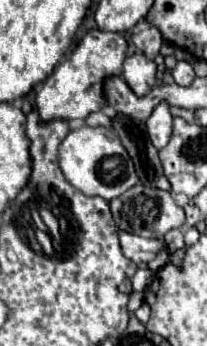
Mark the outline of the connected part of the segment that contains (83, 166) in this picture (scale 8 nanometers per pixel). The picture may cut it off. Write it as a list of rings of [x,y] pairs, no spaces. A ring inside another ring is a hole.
[[[83,124],[81,128],[71,130],[67,138],[59,144],[59,166],[65,178],[85,196],[101,196],[105,200],[111,200],[139,182],[133,162],[119,142],[117,132],[103,126],[93,128]]]

